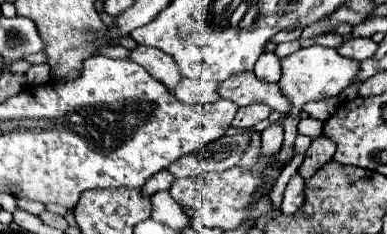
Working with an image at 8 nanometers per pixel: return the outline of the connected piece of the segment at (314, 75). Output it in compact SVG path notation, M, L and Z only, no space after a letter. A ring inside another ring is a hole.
M312 45L306 49L298 49L296 53L288 55L282 59L282 79L278 81L278 87L282 89L282 95L288 97L290 101L290 111L286 113L286 119L282 123L284 127L284 145L282 151L278 153L278 157L274 159L274 163L266 169L266 181L272 179L272 175L280 169L280 165L284 165L286 161L290 161L292 157L292 149L294 149L294 139L296 139L296 125L300 121L300 113L302 107L308 101L320 101L320 99L328 99L328 97L336 97L342 93L342 89L346 89L352 79L356 77L360 65L356 61L350 61L346 57L342 57L336 49L330 47L322 47L322 45Z

